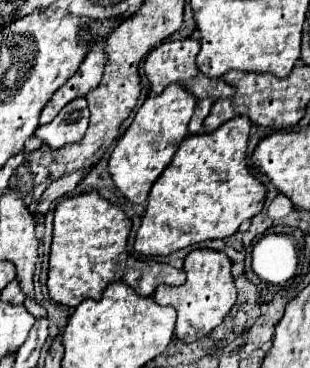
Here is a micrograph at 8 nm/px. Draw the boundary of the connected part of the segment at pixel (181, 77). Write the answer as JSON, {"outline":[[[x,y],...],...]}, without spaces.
{"outline":[[[179,40],[179,42],[163,42],[161,46],[157,46],[145,60],[143,64],[143,70],[145,70],[145,76],[149,80],[149,86],[151,86],[151,92],[155,94],[161,94],[163,88],[167,84],[181,84],[183,88],[187,88],[197,100],[203,100],[203,98],[225,98],[225,96],[233,96],[235,90],[233,86],[225,84],[221,78],[205,78],[197,66],[195,66],[195,56],[199,52],[199,42],[197,40]]]}

